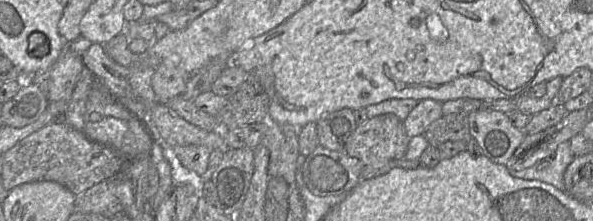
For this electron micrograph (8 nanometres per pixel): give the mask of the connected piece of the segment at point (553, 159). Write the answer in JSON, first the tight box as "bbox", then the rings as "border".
{"bbox":[508,141,575,191],"border":[[[569,141],[562,142],[556,150],[533,166],[521,170],[508,168],[513,177],[525,180],[539,180],[549,183],[564,191],[564,172],[573,161],[575,155],[570,149]]]}

